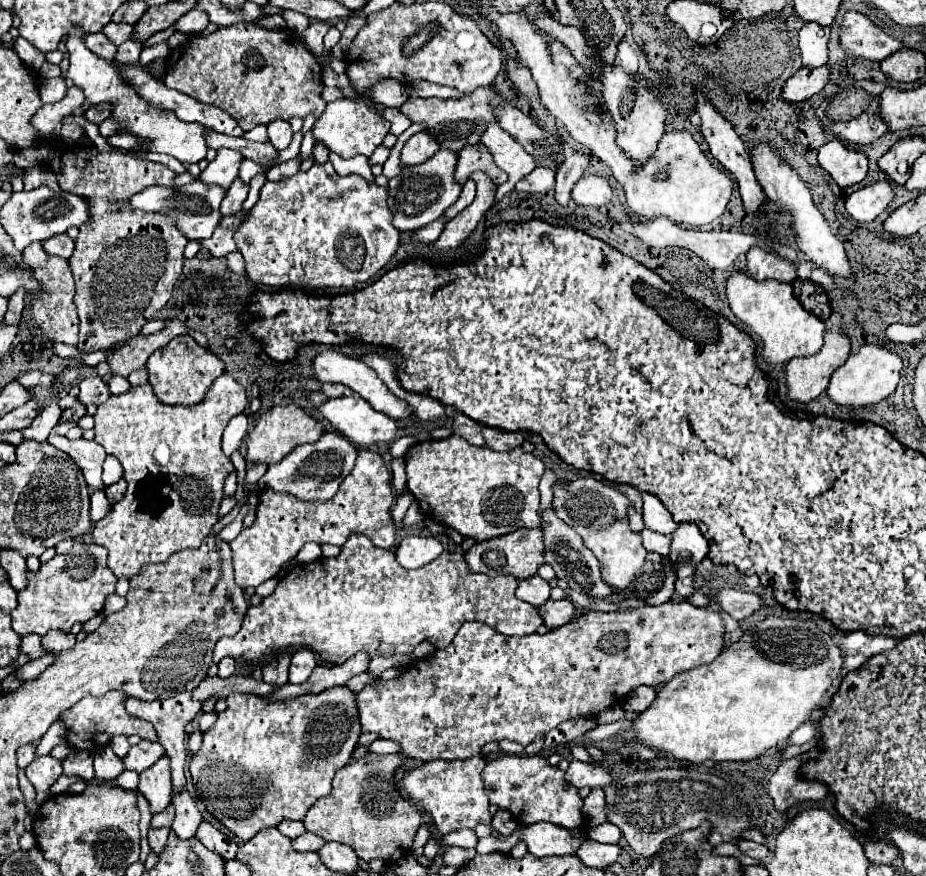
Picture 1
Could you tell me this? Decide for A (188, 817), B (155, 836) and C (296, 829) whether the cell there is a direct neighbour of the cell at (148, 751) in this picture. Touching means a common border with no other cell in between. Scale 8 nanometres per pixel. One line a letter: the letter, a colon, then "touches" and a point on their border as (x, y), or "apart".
A: apart
B: apart
C: apart

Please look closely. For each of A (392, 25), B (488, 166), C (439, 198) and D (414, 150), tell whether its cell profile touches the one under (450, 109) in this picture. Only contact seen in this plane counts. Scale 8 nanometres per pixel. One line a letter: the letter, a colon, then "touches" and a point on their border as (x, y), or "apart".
A: touches (477, 88)
B: touches (467, 144)
C: touches (448, 149)
D: touches (432, 138)

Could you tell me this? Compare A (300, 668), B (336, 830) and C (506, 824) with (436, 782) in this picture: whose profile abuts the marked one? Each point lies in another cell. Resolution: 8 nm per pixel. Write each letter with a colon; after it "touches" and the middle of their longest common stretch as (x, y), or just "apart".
A: apart
B: touches (411, 803)
C: touches (496, 828)

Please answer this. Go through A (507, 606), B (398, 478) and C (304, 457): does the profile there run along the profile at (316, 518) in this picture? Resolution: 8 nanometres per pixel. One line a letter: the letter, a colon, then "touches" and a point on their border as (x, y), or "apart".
A: touches (368, 538)
B: touches (391, 482)
C: touches (315, 502)

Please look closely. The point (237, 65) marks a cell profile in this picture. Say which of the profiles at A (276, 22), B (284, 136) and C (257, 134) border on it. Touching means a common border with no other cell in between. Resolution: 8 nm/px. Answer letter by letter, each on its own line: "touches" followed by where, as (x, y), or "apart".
A: touches (269, 28)
B: touches (276, 119)
C: touches (255, 126)

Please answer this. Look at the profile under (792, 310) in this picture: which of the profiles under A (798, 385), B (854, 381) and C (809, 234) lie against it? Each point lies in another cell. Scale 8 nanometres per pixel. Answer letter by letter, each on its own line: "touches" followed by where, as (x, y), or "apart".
A: touches (808, 356)
B: apart
C: apart

